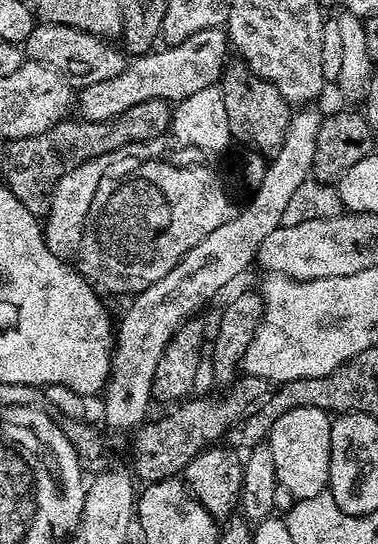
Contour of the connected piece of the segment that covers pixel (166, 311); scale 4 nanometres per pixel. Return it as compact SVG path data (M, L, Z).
M299 108L291 115L289 132L285 134L285 144L268 161L265 180L254 187L251 203L247 207L240 209L233 215L232 219L221 224L221 228L213 228L205 240L193 244L185 256L157 284L149 284L139 294L130 299L131 307L123 314L123 319L118 319L116 330L113 334L113 351L111 357L111 372L107 380L107 385L103 389L103 412L105 414L104 422L113 430L132 431L141 426L148 417L149 404L152 405L153 395L152 382L156 376L157 364L169 344L169 340L175 335L183 323L192 317L194 310L199 309L205 302L209 301L214 294L219 294L234 278L239 278L259 257L259 249L269 236L278 226L284 225L285 207L289 205L289 200L295 193L300 184L305 184L305 180L312 177L311 169L313 168L313 156L317 152L317 132L321 128L324 115L318 114L315 108Z

